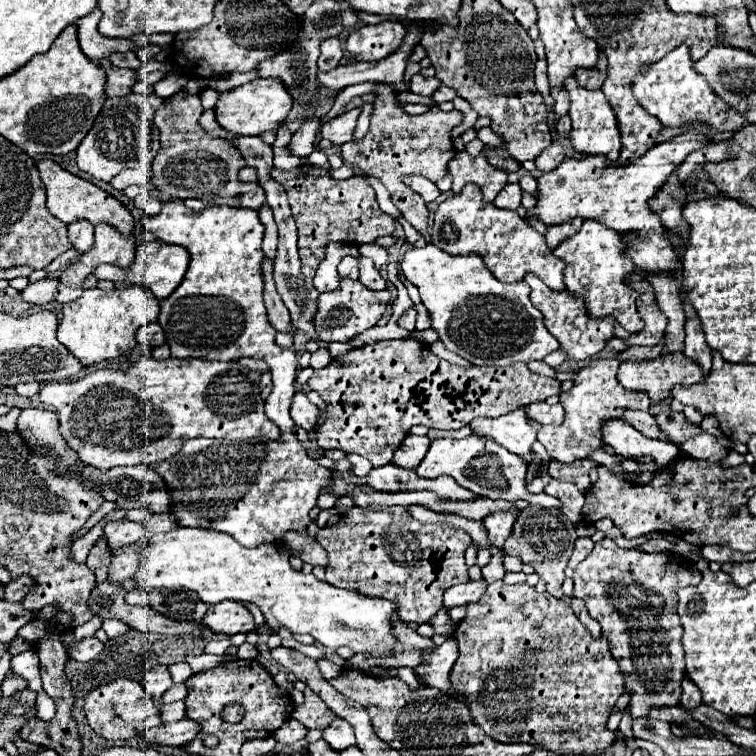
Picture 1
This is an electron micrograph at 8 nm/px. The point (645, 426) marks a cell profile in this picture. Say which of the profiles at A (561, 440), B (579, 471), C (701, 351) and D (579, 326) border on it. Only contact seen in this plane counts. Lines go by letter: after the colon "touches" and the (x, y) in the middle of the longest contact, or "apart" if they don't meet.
A: touches (633, 410)
B: apart
C: apart
D: apart

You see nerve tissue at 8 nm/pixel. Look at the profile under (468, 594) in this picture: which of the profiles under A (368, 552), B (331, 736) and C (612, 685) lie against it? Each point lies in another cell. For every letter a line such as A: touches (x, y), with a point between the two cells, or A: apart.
A: touches (450, 587)
B: apart
C: touches (480, 596)

